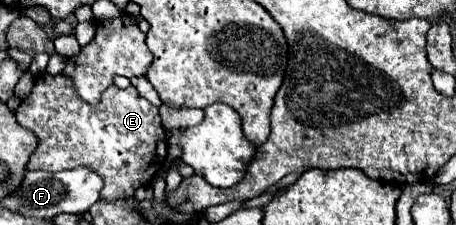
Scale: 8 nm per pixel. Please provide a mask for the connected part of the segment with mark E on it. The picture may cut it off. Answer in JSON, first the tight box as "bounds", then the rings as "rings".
{"bounds":[16,73,168,201],"rings":[[[46,73],[36,79],[30,97],[16,109],[16,121],[38,137],[38,147],[26,165],[28,171],[88,167],[104,179],[102,201],[132,199],[136,189],[156,175],[168,155],[158,107],[146,101],[132,85],[128,89],[112,85],[102,93],[98,105],[88,105],[76,95],[66,75],[52,77]]]}

